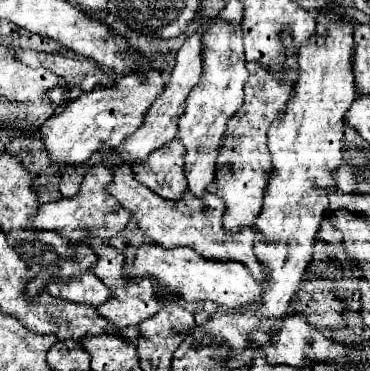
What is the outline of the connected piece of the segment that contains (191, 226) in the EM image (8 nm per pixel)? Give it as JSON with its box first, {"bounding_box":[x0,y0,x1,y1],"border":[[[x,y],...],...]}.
{"bounding_box":[108,166,258,268],"border":[[[116,166],[114,182],[108,186],[108,190],[116,196],[116,200],[126,210],[130,210],[131,220],[138,222],[144,234],[164,248],[188,246],[198,254],[204,254],[204,258],[220,258],[220,262],[242,262],[248,268],[254,262],[258,262],[258,258],[252,252],[256,236],[254,226],[244,226],[235,235],[224,234],[222,220],[216,216],[216,213],[220,212],[217,210],[198,212],[198,198],[192,192],[186,192],[184,200],[178,200],[178,202],[164,200],[156,196],[152,190],[148,190],[146,186],[142,186],[140,182],[136,182],[128,166]]]}

